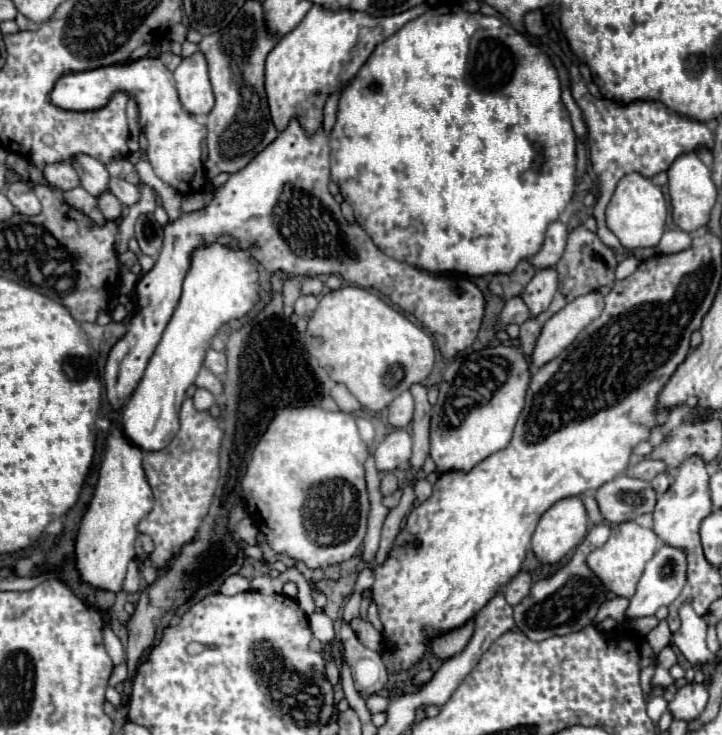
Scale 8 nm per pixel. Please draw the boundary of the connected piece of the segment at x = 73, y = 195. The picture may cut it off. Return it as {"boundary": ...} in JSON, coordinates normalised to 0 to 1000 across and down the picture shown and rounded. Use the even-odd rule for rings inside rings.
{"boundary":[[[105,253],[105,256],[94,259],[94,261],[89,264],[89,272],[91,272],[97,280],[102,280],[102,283],[119,288],[127,299],[136,299],[136,305],[141,305],[144,294],[141,294],[141,288],[136,286],[133,269],[130,269],[127,264],[122,264],[114,253]]]}

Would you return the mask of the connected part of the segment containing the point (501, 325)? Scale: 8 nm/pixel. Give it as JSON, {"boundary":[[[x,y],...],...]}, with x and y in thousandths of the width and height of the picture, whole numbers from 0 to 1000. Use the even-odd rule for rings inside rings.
{"boundary":[[[712,403],[712,405],[706,405],[698,414],[698,419],[695,419],[695,424],[693,424],[690,438],[687,438],[684,446],[687,449],[701,449],[704,441],[726,441],[731,433],[734,433],[734,424],[731,424],[729,414],[723,411],[720,403]]]}

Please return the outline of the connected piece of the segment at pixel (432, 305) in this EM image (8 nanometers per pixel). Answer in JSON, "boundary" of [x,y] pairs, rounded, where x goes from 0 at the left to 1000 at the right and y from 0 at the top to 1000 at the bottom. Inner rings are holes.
{"boundary":[[[404,161],[399,174],[385,182],[385,190],[374,196],[374,201],[366,201],[335,234],[327,234],[316,242],[316,248],[302,256],[291,275],[285,275],[283,283],[260,291],[249,291],[247,299],[233,302],[227,307],[227,335],[224,343],[216,351],[216,362],[202,370],[191,384],[186,395],[186,408],[191,414],[191,422],[186,424],[177,452],[169,463],[158,468],[152,476],[150,493],[147,493],[147,536],[155,555],[169,555],[169,547],[177,536],[191,525],[205,490],[211,487],[247,411],[252,403],[252,386],[263,367],[263,354],[269,340],[285,337],[299,332],[307,321],[319,321],[335,340],[343,340],[346,348],[352,348],[371,373],[391,370],[399,376],[446,376],[446,373],[471,373],[479,384],[499,389],[499,392],[518,392],[526,400],[537,403],[548,416],[554,416],[560,424],[576,430],[576,435],[596,449],[601,457],[607,476],[615,487],[629,487],[634,479],[645,476],[657,468],[668,430],[670,430],[670,403],[654,386],[645,376],[601,376],[587,367],[579,367],[568,359],[551,356],[532,343],[521,337],[521,332],[512,327],[512,321],[496,307],[482,305],[471,288],[471,278],[460,269],[454,261],[457,248],[457,182],[443,171],[435,182],[427,182],[424,174],[413,161]]]}

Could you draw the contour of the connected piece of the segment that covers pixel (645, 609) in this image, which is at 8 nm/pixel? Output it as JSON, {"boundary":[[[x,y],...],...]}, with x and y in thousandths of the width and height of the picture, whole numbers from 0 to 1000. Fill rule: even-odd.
{"boundary":[[[917,740],[911,746],[911,751],[906,754],[906,759],[895,767],[895,776],[881,797],[881,808],[873,814],[873,824],[867,830],[867,844],[906,838],[906,833],[914,824],[925,824],[939,814],[947,795],[950,795],[950,756],[947,756],[947,751],[939,751],[939,746],[928,746],[928,743]]]}

